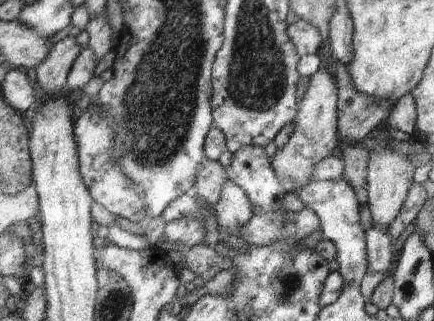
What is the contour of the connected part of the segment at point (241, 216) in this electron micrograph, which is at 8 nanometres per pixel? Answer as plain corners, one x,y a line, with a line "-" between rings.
226,180
221,187
219,200
212,208
218,226
223,230
218,234
218,240
231,249
241,246
238,227
252,217
246,194
236,184

